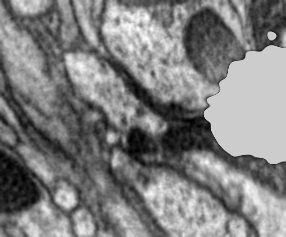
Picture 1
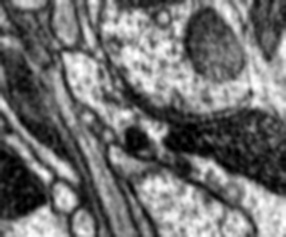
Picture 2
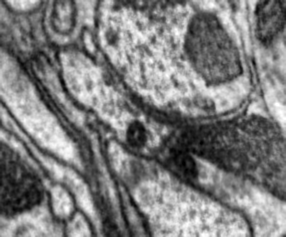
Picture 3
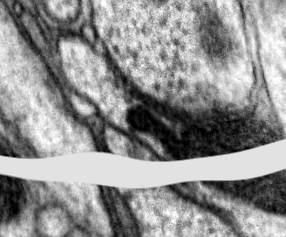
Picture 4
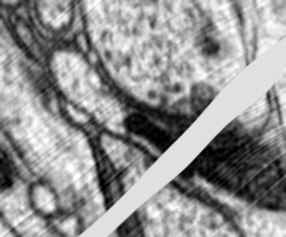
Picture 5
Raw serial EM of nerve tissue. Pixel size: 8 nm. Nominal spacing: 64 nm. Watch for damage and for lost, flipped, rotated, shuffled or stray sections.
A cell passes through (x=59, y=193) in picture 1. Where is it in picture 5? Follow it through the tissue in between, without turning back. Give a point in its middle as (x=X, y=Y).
(x=45, y=202)

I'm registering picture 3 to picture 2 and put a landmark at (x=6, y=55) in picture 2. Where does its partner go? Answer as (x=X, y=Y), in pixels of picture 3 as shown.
(x=3, y=56)

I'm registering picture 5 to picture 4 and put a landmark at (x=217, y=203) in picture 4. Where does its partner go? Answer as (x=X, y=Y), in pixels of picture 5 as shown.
(x=221, y=199)

